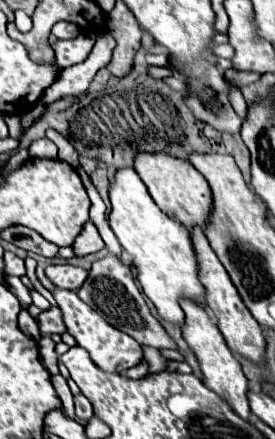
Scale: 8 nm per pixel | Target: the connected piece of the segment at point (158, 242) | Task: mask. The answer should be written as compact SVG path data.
M122 167L114 173L108 195L112 203L112 211L108 215L110 229L118 237L124 251L132 257L132 263L138 267L138 281L146 297L156 305L162 319L182 325L184 311L178 303L180 297L190 297L194 301L204 297L190 233L182 223L172 219L150 199L150 193L142 187L142 179L138 179L138 173L132 167Z

